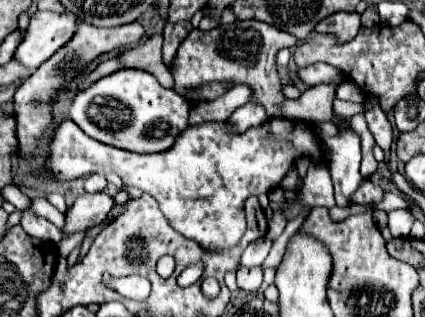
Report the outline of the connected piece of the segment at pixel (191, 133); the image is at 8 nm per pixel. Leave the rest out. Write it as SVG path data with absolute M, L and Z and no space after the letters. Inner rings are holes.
M62 119L50 137L44 169L48 177L58 183L78 179L88 173L116 173L126 185L134 185L150 193L160 203L162 213L178 233L198 241L206 249L228 249L236 245L246 231L244 201L250 195L262 195L274 189L276 185L280 185L280 181L288 173L294 159L302 155L318 157L322 155L322 147L318 145L316 133L312 131L310 125L300 121L290 121L290 119L270 119L262 127L248 129L242 135L230 135L226 131L226 123L202 123L198 127L188 127L176 139L170 151L152 153L152 155L130 153L130 151L122 151L104 143L98 143L96 139L80 131L80 127L72 119Z

